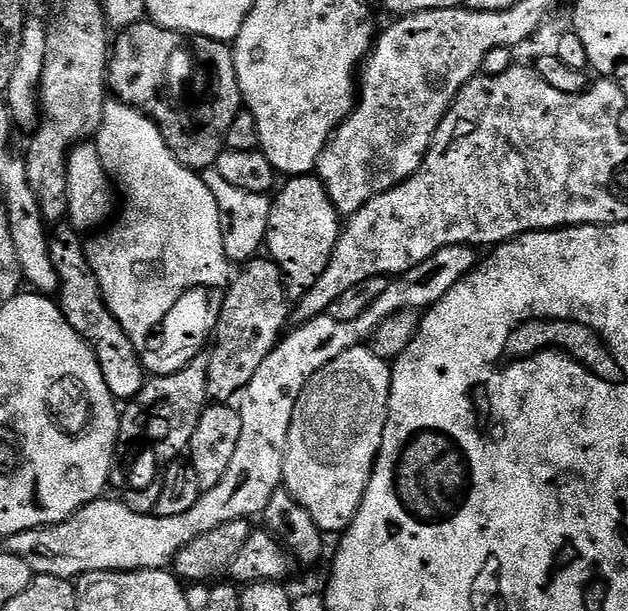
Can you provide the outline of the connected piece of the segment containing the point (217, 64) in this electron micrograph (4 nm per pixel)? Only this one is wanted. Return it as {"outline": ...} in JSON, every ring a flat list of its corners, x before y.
{"outline":[[143,22,115,37,108,61,108,87,115,99,155,120,168,149,187,168,208,170,226,151,228,131,242,111,232,48,225,41,185,36]]}

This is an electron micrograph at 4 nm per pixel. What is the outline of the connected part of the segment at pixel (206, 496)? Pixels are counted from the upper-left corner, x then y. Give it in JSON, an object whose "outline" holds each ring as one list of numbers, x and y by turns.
{"outline":[[455,244,438,250,438,254,430,254,426,262,418,262,408,272,401,276,389,279,382,298,374,301,358,318,350,322,338,322,327,314,305,320,299,326,293,327,277,344,276,348,258,366,254,378,238,397,238,411,242,418,242,434,238,437,238,446,234,449,234,458,226,469,226,475,218,486,206,488,201,491,198,502,186,514,174,514,174,518,157,516,155,514,134,514,119,499,108,500,101,498,92,500,86,506,82,506,70,518,66,518,57,524,48,524,45,528,31,528,22,530,13,536,3,537,3,551,22,558,30,570,37,576,53,576,63,580,75,581,81,576,91,572,145,572,151,568,167,569,175,561,178,550,182,546,188,546,202,534,214,530,214,526,222,526,231,520,248,520,252,516,259,517,266,510,266,502,275,494,276,489,284,482,284,463,286,462,286,450,290,438,290,422,294,418,294,406,298,406,298,398,318,370,338,354,346,354,346,350,361,347,365,342,371,341,376,327,386,318,390,318,395,312,407,312,409,310,427,310,433,304,437,304,450,289,455,286,467,272,471,272,478,263,477,249,470,244]]}

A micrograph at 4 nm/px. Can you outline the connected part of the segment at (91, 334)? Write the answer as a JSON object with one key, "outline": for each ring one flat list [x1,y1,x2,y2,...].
{"outline":[[61,222,55,225,54,238,48,242,50,256,60,278,60,312,94,350,94,358,98,358,98,370,102,370,102,378,106,378,106,386,113,398,118,402,131,402,142,390,146,369,134,342,130,342,126,330,122,330,118,318,114,318,110,306,106,306,102,286,98,286,98,278,88,261,85,237,80,236,83,235,71,223]]}

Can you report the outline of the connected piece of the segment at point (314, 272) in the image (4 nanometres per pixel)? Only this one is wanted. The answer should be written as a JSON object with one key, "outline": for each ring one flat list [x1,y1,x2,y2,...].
{"outline":[[319,175,294,176,283,184,272,196,266,252,279,266,289,293,303,294,322,278,342,231,342,217]]}

